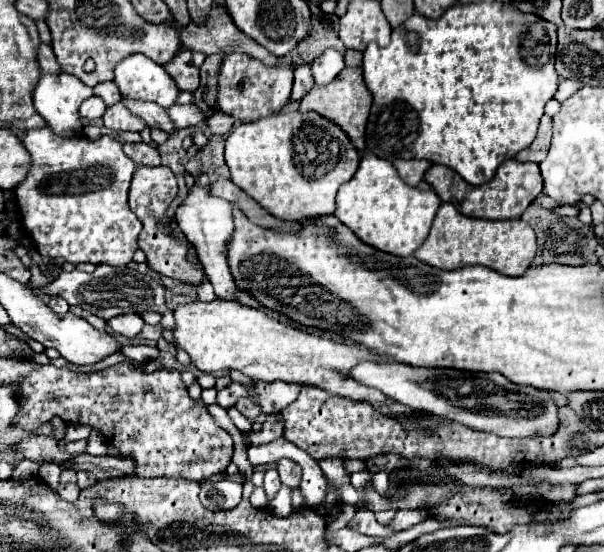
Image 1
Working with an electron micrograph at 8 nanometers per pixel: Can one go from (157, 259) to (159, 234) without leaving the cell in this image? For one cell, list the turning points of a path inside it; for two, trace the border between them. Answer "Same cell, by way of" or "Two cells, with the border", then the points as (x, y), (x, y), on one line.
Same cell, by way of (162, 251)

